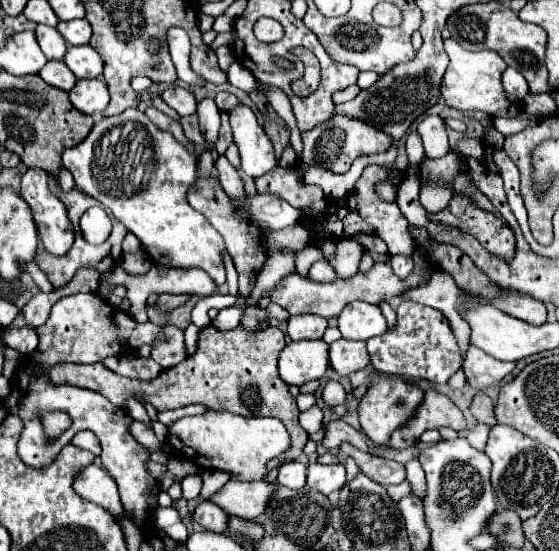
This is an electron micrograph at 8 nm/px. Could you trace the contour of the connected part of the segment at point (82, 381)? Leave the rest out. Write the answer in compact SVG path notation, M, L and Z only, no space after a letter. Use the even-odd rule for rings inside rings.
M205 326L199 334L197 352L185 358L183 362L179 362L177 366L163 370L157 378L149 382L119 376L107 370L103 364L87 366L87 364L71 364L71 362L55 364L43 370L43 376L55 386L69 384L69 386L99 392L115 406L123 406L129 396L135 396L141 402L151 402L155 410L161 412L201 400L199 404L211 410L227 410L241 416L275 416L287 426L291 434L291 448L279 458L268 462L267 468L271 471L285 460L297 460L307 442L307 432L297 422L295 398L289 394L287 384L281 380L277 372L277 358L283 346L285 346L285 336L275 326L269 326L265 332L251 332L243 326L237 326L233 330L217 330L213 326Z

